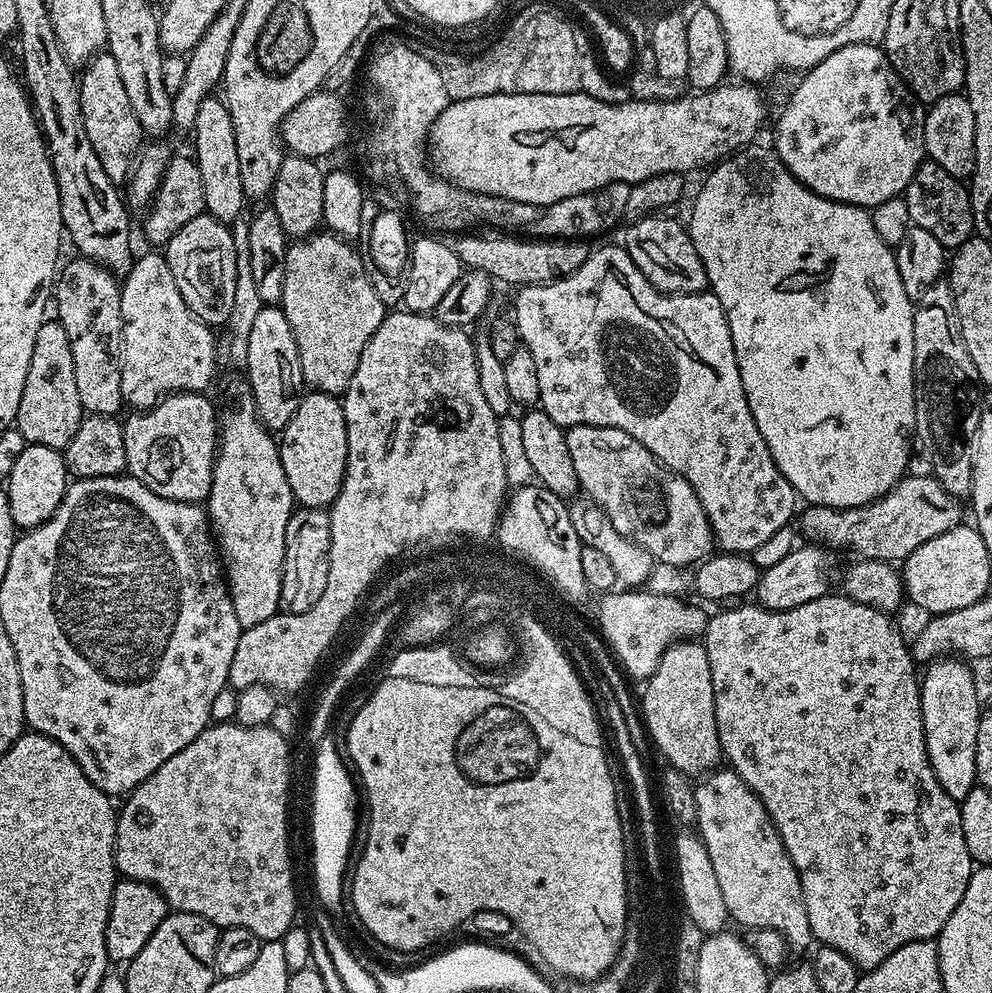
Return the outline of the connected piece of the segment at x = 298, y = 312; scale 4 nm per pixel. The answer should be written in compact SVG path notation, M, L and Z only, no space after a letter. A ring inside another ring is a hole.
M327 230L289 243L279 303L298 346L305 385L334 397L350 386L362 350L386 315L386 305L374 294L365 257L348 244Z

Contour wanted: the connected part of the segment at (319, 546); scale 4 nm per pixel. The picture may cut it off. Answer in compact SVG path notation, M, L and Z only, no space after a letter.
M297 507L290 522L286 522L286 554L282 566L280 607L289 616L310 610L326 590L328 563L330 562L331 515L322 508Z

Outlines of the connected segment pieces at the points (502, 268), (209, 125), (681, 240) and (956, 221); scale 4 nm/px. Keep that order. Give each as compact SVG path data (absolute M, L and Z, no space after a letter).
M464 234L455 241L454 247L461 265L473 272L485 272L493 281L504 284L549 284L551 280L560 280L563 276L574 274L582 262L586 262L590 248L583 239L565 240L563 238L535 238L536 240L515 240L512 234L496 234L500 236L472 236L476 234Z
M210 95L198 106L198 118L194 125L196 132L196 152L194 159L198 166L198 174L202 174L202 198L207 215L231 225L232 220L240 216L246 205L246 197L242 190L242 174L238 170L238 146L234 138L234 122L223 99Z
M647 214L633 219L633 224L624 232L623 248L630 254L636 269L660 292L685 296L705 291L708 288L706 266L702 266L702 258L698 258L691 236L683 223L664 215L668 214Z
M925 159L918 166L914 178L910 178L910 186L903 194L906 207L910 209L910 218L915 227L930 230L938 242L942 242L945 250L954 250L962 246L974 234L976 223L972 213L972 194L965 181L954 174L946 174L942 166L933 160Z

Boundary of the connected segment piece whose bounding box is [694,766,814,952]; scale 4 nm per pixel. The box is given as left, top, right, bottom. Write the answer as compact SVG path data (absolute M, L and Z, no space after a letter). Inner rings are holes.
M728 766L707 773L695 789L694 824L701 842L706 846L706 854L710 854L710 862L714 862L714 875L718 878L718 887L722 889L729 917L744 924L745 929L774 930L791 951L792 948L796 952L802 951L814 940L810 918L806 914L806 902L796 867L786 854L766 806L762 806L750 786L746 786L740 775Z

